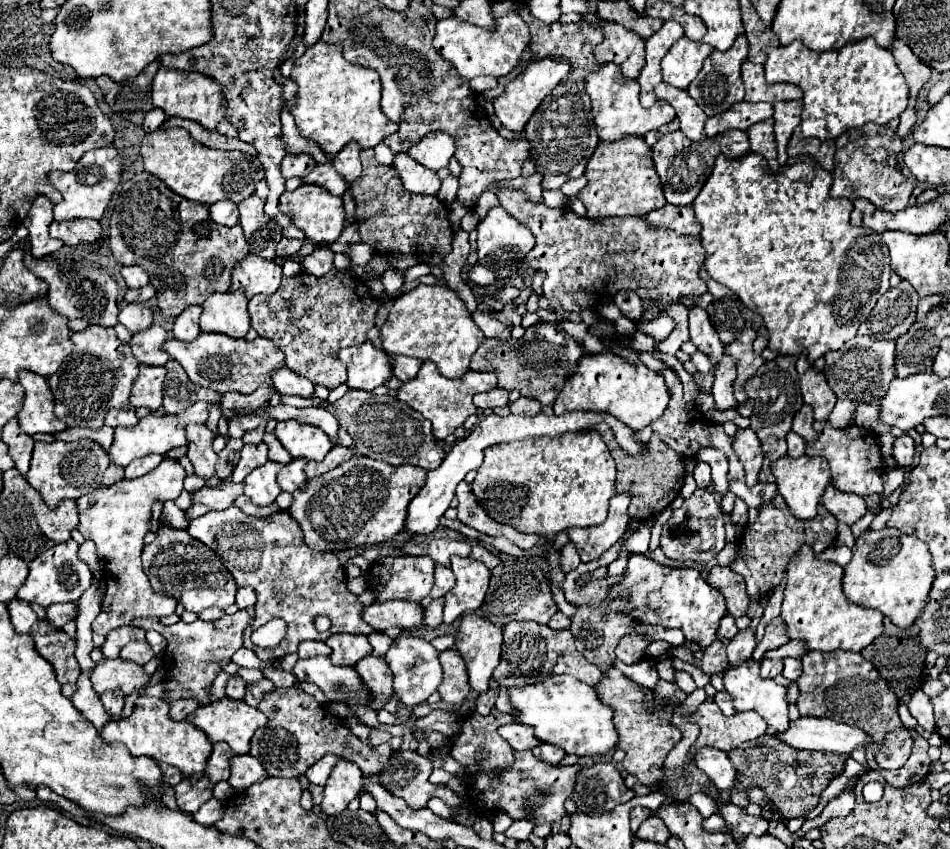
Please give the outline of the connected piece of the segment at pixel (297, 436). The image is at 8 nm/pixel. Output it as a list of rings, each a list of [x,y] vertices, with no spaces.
[[[296,420],[278,422],[274,434],[294,458],[302,456],[306,460],[320,462],[332,450],[328,436],[320,428],[310,424],[300,424]]]

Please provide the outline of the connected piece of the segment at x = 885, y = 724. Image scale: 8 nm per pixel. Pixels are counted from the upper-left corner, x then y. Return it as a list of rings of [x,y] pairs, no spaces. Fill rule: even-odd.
[[[812,652],[812,654],[802,656],[802,664],[804,664],[804,672],[802,672],[802,678],[798,680],[800,696],[796,702],[800,708],[800,716],[832,718],[834,722],[858,726],[868,734],[870,742],[880,742],[888,730],[902,726],[902,722],[898,718],[896,694],[890,690],[888,682],[878,674],[878,670],[872,666],[872,662],[864,660],[858,652]]]

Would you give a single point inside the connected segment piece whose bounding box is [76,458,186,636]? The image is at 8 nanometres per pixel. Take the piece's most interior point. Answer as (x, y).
(116, 518)

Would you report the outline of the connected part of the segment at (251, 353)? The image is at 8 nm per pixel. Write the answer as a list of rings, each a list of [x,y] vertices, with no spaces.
[[[200,332],[200,336],[194,342],[182,342],[176,338],[170,338],[164,342],[164,350],[180,362],[180,366],[186,370],[188,378],[204,388],[212,388],[220,394],[224,392],[240,392],[240,394],[252,394],[260,384],[270,380],[270,370],[280,368],[284,364],[284,354],[268,340],[268,338],[256,338],[252,342],[244,338],[230,338],[216,332]]]

